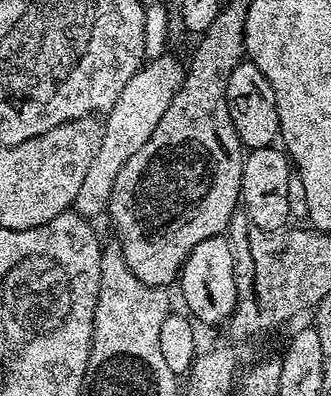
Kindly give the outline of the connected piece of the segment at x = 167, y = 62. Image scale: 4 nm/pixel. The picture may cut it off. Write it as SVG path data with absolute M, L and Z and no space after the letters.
M158 56L147 59L132 78L128 78L128 86L120 90L120 98L110 107L104 116L104 142L100 142L100 150L96 150L96 158L92 158L92 166L88 166L88 174L84 174L84 182L80 186L80 194L72 205L73 211L87 218L95 218L107 211L112 194L112 182L116 182L116 174L120 174L120 166L152 138L152 130L164 118L164 110L168 110L168 102L176 94L182 84L184 64L174 56Z

